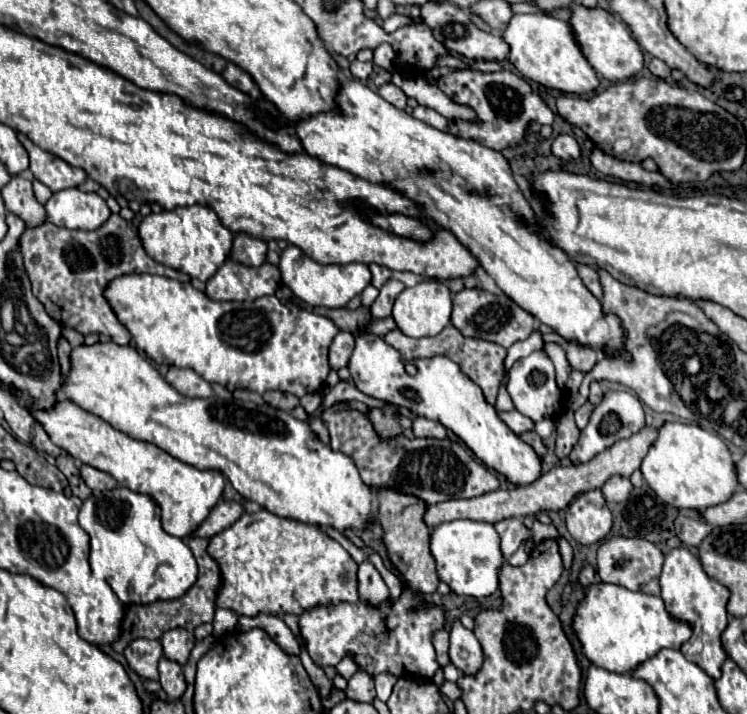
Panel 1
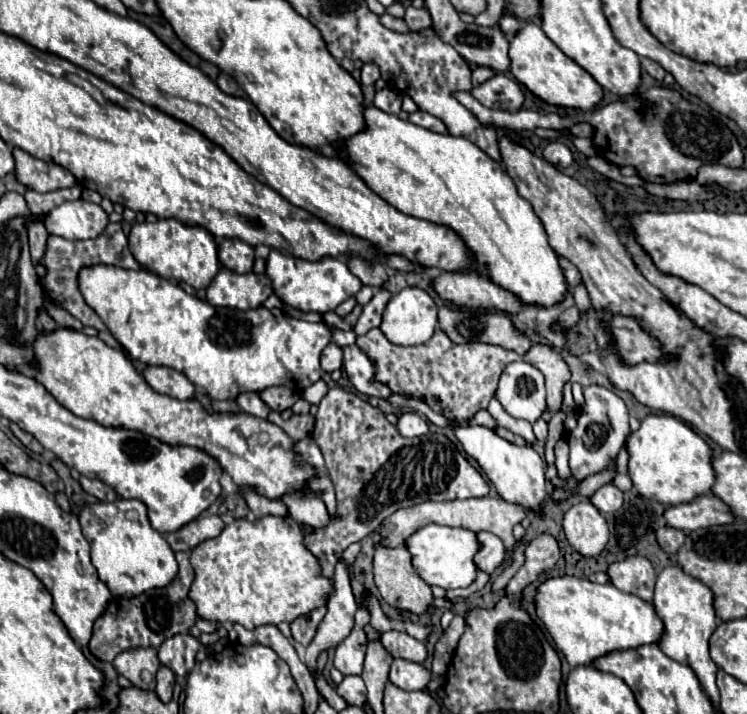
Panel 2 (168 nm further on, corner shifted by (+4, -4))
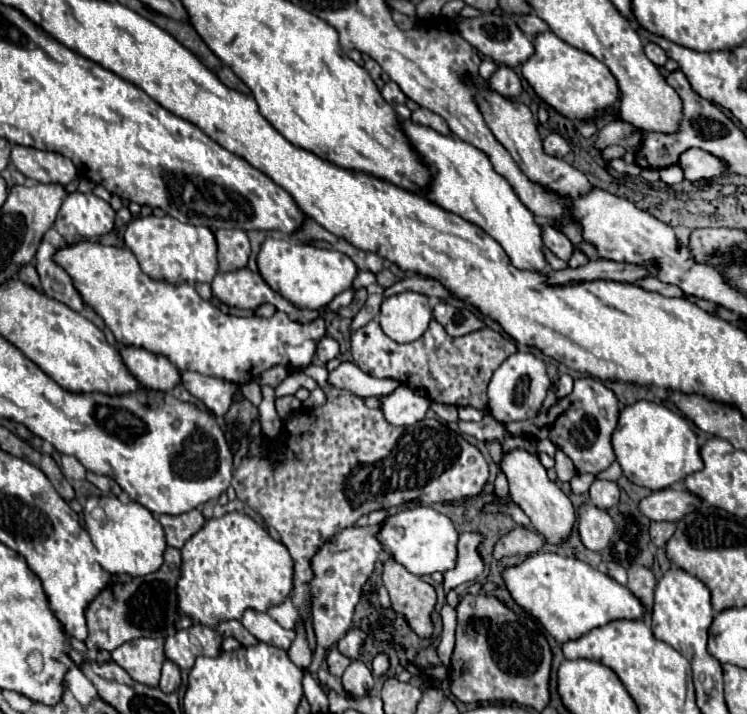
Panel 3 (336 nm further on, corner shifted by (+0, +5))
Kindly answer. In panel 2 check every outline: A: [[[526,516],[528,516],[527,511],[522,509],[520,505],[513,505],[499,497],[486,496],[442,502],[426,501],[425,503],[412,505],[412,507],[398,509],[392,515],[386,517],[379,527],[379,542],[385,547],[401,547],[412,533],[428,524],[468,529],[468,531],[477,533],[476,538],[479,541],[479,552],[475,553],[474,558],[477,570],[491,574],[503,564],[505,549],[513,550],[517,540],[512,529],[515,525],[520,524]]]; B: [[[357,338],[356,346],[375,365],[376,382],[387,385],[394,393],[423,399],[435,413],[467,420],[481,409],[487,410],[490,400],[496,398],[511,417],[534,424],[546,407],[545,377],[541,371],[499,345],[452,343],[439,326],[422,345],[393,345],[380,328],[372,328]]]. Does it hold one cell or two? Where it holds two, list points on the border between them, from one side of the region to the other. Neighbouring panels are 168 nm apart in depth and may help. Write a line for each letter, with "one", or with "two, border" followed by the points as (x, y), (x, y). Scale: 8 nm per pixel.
A: two, border (477, 534), (481, 530), (493, 532), (506, 548)
B: two, border (521, 359), (510, 362), (501, 371), (494, 391), (495, 397)

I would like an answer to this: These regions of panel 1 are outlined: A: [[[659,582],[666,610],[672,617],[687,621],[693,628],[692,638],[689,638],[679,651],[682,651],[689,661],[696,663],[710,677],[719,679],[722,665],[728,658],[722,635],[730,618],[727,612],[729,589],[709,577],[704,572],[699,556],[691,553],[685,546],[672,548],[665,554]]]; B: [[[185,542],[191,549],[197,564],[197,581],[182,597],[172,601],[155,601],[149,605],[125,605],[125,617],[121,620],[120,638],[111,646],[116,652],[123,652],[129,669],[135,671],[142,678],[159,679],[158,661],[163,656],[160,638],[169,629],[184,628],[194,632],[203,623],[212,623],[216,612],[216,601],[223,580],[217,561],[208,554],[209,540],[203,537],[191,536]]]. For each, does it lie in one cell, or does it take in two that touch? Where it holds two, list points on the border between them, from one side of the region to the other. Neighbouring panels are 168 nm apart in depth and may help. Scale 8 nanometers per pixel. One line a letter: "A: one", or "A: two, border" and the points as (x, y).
A: one
B: two, border (159, 640), (139, 636), (134, 638), (123, 651)

